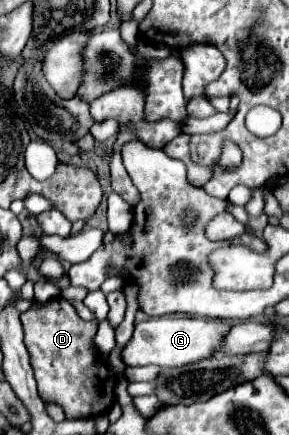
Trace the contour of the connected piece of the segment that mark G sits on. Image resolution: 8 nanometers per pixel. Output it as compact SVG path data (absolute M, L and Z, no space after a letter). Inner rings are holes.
M158 317L140 321L134 325L134 333L130 341L122 347L120 359L128 367L138 365L158 365L158 367L180 367L188 365L192 361L206 359L208 355L214 355L220 349L220 341L224 337L224 331L228 331L226 321L206 321L206 319L192 319L192 317Z

